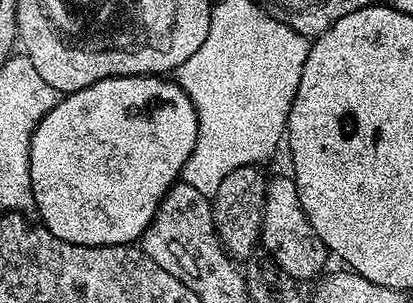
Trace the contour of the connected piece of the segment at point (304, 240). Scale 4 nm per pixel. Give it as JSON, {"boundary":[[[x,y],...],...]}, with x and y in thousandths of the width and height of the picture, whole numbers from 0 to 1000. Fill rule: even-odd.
{"boundary":[[[697,571],[656,581],[649,591],[639,752],[630,785],[637,825],[651,828],[642,832],[654,845],[661,871],[719,927],[755,917],[763,924],[787,891],[782,881],[792,875],[794,855],[799,858],[794,815],[780,795],[780,782],[760,769],[760,743],[751,743],[751,716],[741,716],[741,690],[731,690],[731,663],[722,663],[714,587]]]}

